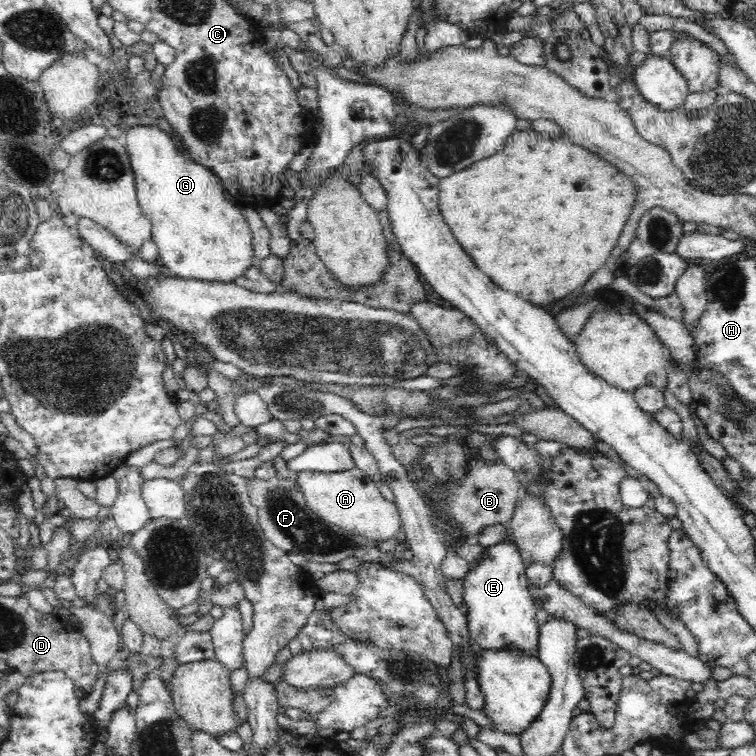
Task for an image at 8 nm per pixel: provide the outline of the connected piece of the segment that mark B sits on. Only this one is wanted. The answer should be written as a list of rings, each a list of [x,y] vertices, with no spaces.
[[[474,458],[470,460],[470,472],[464,478],[464,483],[450,490],[446,511],[449,511],[454,521],[461,525],[466,538],[470,540],[474,534],[482,532],[486,526],[508,524],[516,510],[516,502],[519,500],[518,487],[518,474],[505,465],[500,458],[495,460]]]

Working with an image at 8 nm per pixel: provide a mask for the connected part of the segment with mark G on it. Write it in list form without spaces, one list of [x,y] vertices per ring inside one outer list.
[[[135,125],[131,126],[125,133],[127,145],[126,149],[129,153],[129,159],[131,167],[135,174],[135,180],[137,183],[137,199],[141,205],[142,212],[151,220],[152,223],[152,236],[151,238],[157,244],[158,252],[162,262],[164,262],[164,269],[168,274],[172,276],[179,276],[183,279],[196,279],[205,282],[216,282],[216,283],[232,283],[236,279],[240,278],[245,274],[248,268],[254,266],[251,258],[253,255],[253,235],[248,220],[242,215],[242,212],[233,201],[230,201],[225,195],[225,190],[222,188],[222,184],[219,183],[217,176],[210,172],[210,169],[204,168],[202,164],[195,163],[192,159],[188,159],[186,155],[178,151],[178,147],[175,144],[174,136],[168,134],[168,132],[158,128],[154,125]]]

